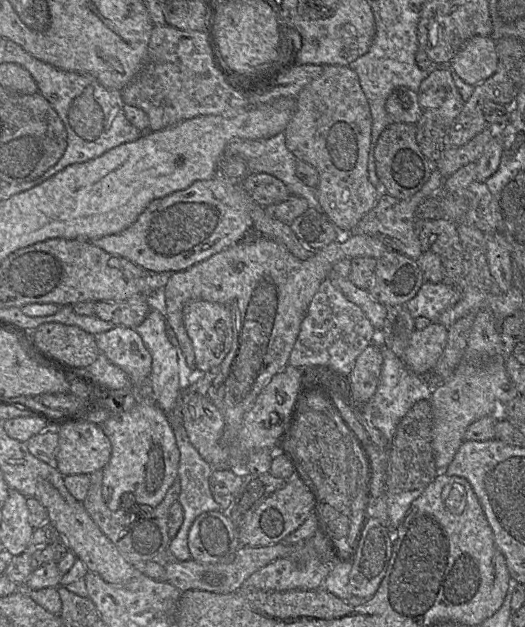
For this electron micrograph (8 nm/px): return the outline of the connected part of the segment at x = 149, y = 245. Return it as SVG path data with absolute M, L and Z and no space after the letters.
M215 176L153 200L124 231L89 241L149 271L184 271L252 234L250 210L253 202L240 180Z

